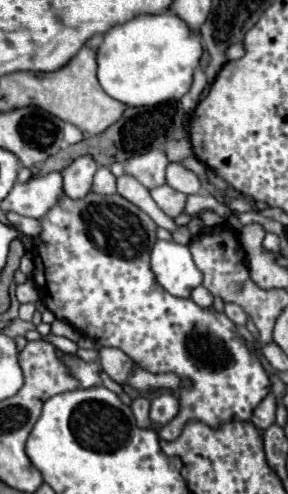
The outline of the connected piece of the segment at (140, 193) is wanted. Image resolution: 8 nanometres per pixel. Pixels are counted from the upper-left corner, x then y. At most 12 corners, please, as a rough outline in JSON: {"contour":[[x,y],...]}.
{"contour":[[132,176],[118,178],[118,194],[144,210],[158,226],[178,226],[156,206],[148,188]]}

